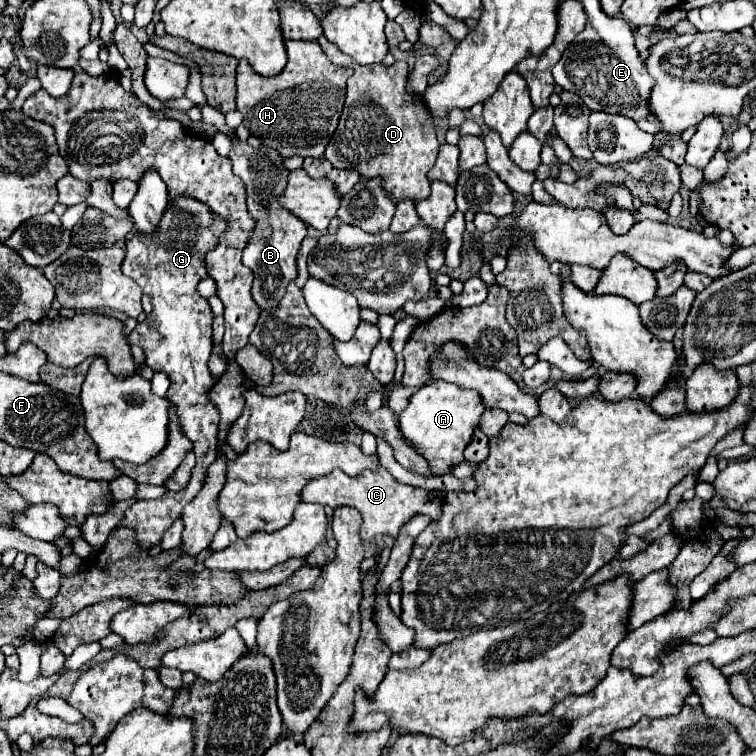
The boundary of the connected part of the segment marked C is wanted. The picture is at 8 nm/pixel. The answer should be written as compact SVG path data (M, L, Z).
M379 468L377 472L367 470L359 476L347 476L343 470L335 470L329 476L311 480L303 488L303 502L315 502L315 504L329 504L331 508L337 506L353 506L361 512L363 524L361 524L361 538L365 542L375 540L375 536L391 536L397 538L399 530L405 522L411 520L411 516L425 514L433 520L439 520L441 508L443 508L443 496L433 496L431 490L413 488L409 484L397 482L385 468Z

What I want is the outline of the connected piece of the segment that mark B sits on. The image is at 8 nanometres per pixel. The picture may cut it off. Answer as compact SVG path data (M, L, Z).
M235 140L229 158L233 162L233 172L247 186L247 212L257 222L251 232L251 240L243 250L243 264L249 266L255 274L253 296L259 308L275 308L281 302L287 284L297 278L295 258L303 238L307 236L307 224L295 214L291 214L287 208L283 208L279 202L279 196L287 188L289 170L285 168L283 158L277 150L267 146L255 148L247 142Z

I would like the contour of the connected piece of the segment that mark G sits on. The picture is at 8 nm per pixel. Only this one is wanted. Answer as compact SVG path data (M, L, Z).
M183 194L175 196L175 200L169 202L153 234L135 232L135 236L125 244L125 260L121 264L123 274L133 278L143 288L143 292L153 298L153 312L129 334L129 344L143 348L149 368L169 374L171 388L167 392L167 398L177 406L179 424L185 436L193 442L193 452L197 456L191 480L183 490L167 492L157 500L139 500L125 512L121 526L133 526L139 542L145 548L161 542L163 532L181 516L183 506L191 502L199 492L207 466L217 456L219 412L207 398L209 388L215 384L215 378L211 376L211 370L207 366L213 350L213 312L209 302L197 292L197 286L207 278L207 252L219 244L225 232L227 220L215 216L215 212L211 212L211 208L197 198Z

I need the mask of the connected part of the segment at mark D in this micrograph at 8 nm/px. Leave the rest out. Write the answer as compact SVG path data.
M325 36L319 38L321 48L331 56L333 64L349 64L355 74L349 78L347 98L335 136L327 144L327 160L335 168L355 168L365 178L381 176L387 192L397 200L423 200L431 192L431 180L427 172L437 160L439 140L435 134L435 122L419 94L407 90L409 66L407 62L385 64L357 64L353 58L337 50Z

